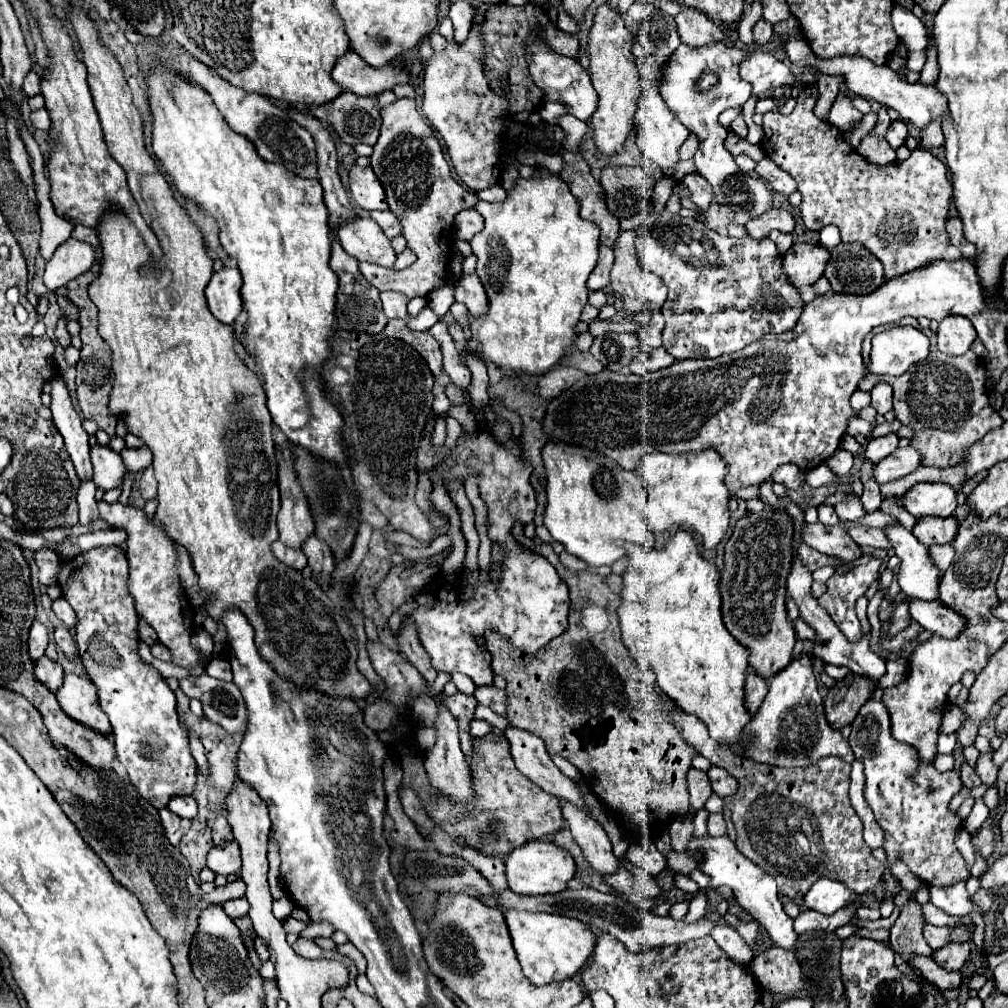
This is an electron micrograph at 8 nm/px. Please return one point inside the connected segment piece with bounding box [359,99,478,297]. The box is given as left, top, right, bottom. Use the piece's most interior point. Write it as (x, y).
(407, 158)

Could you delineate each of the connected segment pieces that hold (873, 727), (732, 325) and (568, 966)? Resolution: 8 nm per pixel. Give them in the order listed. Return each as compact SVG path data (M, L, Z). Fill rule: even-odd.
M868 699L862 705L848 741L856 759L864 763L866 801L886 831L884 849L888 853L888 865L900 857L914 875L940 887L968 879L966 863L954 845L954 835L962 821L948 809L950 799L962 787L960 775L956 771L938 773L932 763L920 765L916 749L892 737L890 713L876 699Z
M662 211L660 215L648 215L646 223L638 229L636 251L642 269L656 273L668 287L668 299L662 305L662 313L666 317L662 345L676 359L710 359L740 351L768 333L784 333L792 329L798 321L798 313L802 311L804 303L800 293L786 281L782 255L776 243L768 237L724 237L694 219Z
M516 909L504 911L504 917L522 971L534 985L550 985L554 981L564 981L572 977L582 969L582 965L592 953L596 935L586 923L578 919L554 913L532 913Z

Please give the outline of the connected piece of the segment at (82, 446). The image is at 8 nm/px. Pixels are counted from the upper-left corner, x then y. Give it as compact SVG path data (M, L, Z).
M58 377L52 383L52 417L54 425L58 427L60 435L64 437L68 455L76 467L76 473L80 479L92 479L92 463L90 463L90 445L88 445L88 435L82 429L82 419L72 407L68 389L64 381Z

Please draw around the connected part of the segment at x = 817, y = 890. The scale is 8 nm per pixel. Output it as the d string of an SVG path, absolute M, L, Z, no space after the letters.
M818 879L812 883L808 893L802 897L802 903L808 909L832 915L838 909L846 907L850 901L854 901L856 893L850 889L844 889L842 883L830 881L830 879Z

